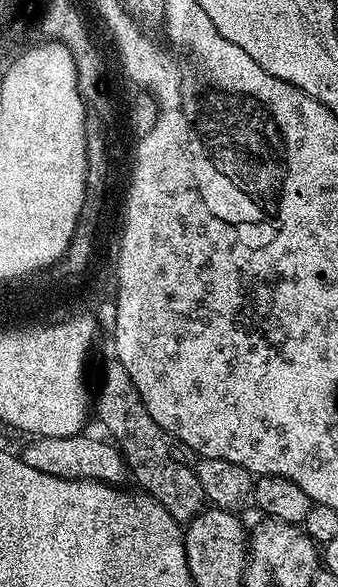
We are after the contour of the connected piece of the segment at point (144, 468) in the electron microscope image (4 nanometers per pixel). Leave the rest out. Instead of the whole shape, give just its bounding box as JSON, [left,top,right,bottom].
[95,360,207,524]

